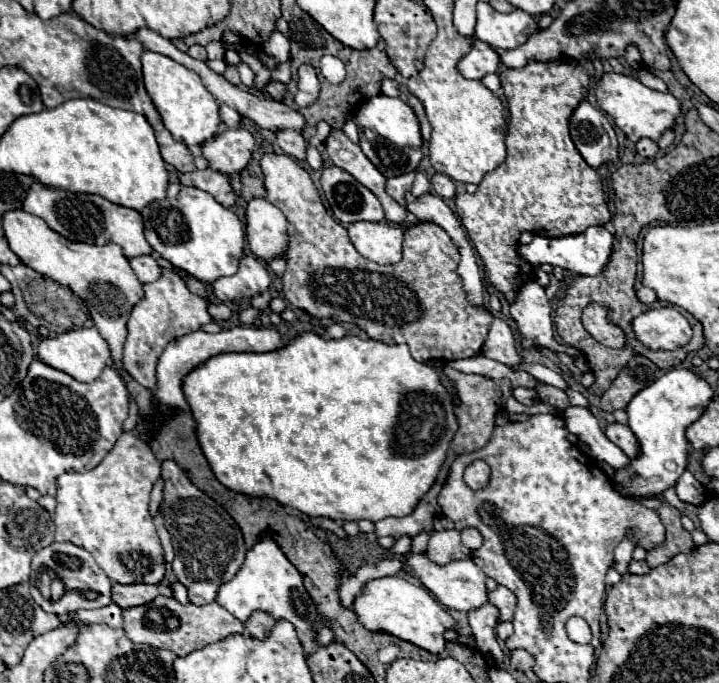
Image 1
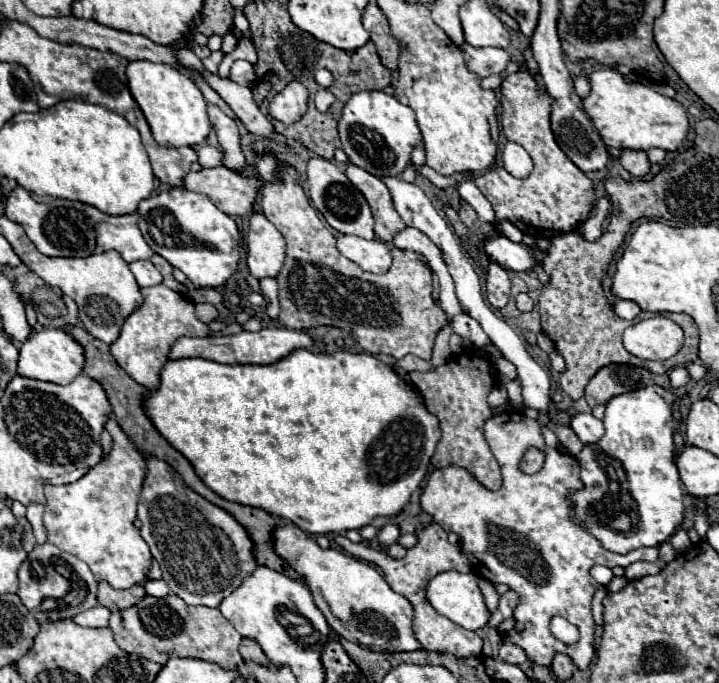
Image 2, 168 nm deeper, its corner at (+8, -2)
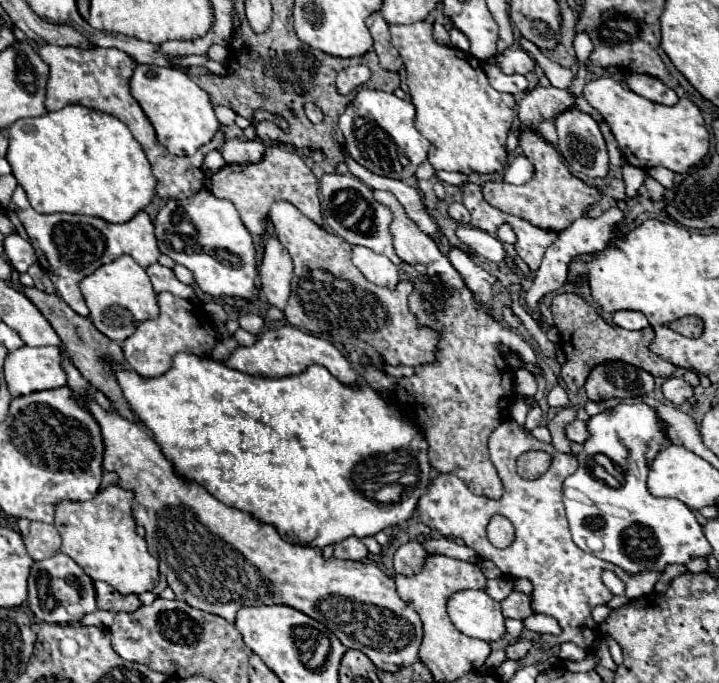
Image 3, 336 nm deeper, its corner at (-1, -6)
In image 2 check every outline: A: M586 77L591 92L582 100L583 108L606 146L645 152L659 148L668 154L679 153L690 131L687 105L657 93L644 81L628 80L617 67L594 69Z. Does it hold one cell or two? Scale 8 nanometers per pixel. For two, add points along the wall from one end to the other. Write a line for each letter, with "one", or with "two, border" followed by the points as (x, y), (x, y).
A: one

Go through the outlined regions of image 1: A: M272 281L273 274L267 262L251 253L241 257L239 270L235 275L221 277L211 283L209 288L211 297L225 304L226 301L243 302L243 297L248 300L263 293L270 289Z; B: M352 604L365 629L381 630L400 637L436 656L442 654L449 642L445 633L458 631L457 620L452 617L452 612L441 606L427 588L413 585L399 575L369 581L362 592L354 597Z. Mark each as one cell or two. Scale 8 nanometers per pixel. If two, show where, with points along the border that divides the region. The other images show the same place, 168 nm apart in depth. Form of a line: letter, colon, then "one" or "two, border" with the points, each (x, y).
A: one
B: one

